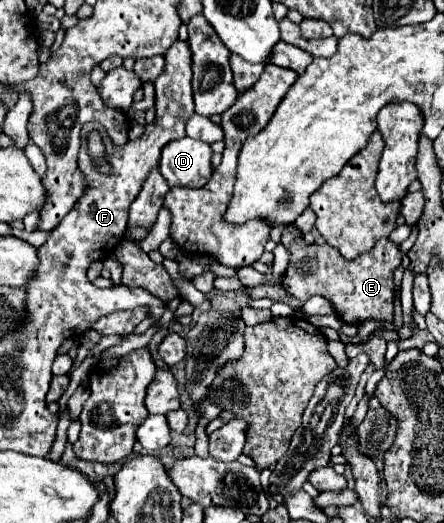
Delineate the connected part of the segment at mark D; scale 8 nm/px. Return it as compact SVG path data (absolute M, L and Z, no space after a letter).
M183 137L167 143L161 153L159 171L171 187L203 187L211 173L211 147L195 139Z

